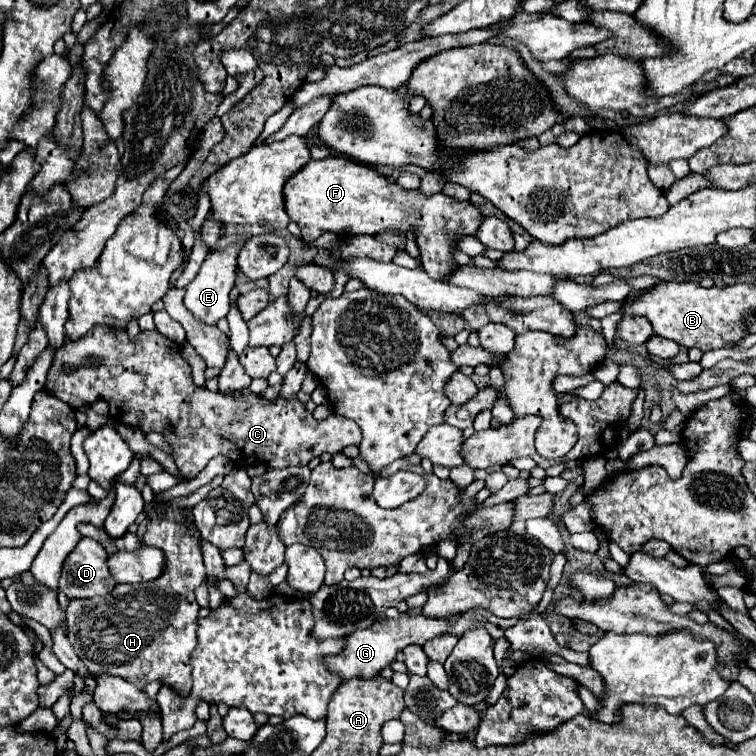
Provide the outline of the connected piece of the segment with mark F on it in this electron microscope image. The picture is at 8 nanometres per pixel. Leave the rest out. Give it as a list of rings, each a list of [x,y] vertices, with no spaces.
[[[329,156],[325,160],[309,160],[295,176],[291,176],[285,184],[285,210],[293,222],[299,224],[301,236],[307,244],[315,242],[323,232],[337,232],[337,234],[379,234],[385,230],[401,230],[407,232],[409,226],[415,224],[417,228],[417,244],[421,250],[421,266],[425,272],[439,280],[443,278],[451,268],[455,268],[453,260],[453,236],[455,234],[475,234],[481,224],[481,214],[471,202],[459,202],[451,196],[439,192],[429,198],[421,196],[417,190],[403,190],[397,184],[389,182],[379,172],[357,164],[345,156]]]

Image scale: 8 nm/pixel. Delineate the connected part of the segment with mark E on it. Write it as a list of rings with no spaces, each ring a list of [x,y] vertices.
[[[229,246],[225,250],[215,250],[209,252],[205,262],[201,264],[199,274],[195,276],[195,280],[185,288],[185,308],[201,322],[215,326],[221,318],[227,316],[229,312],[229,292],[233,288],[235,282],[235,270],[237,270],[237,252],[239,248]]]

